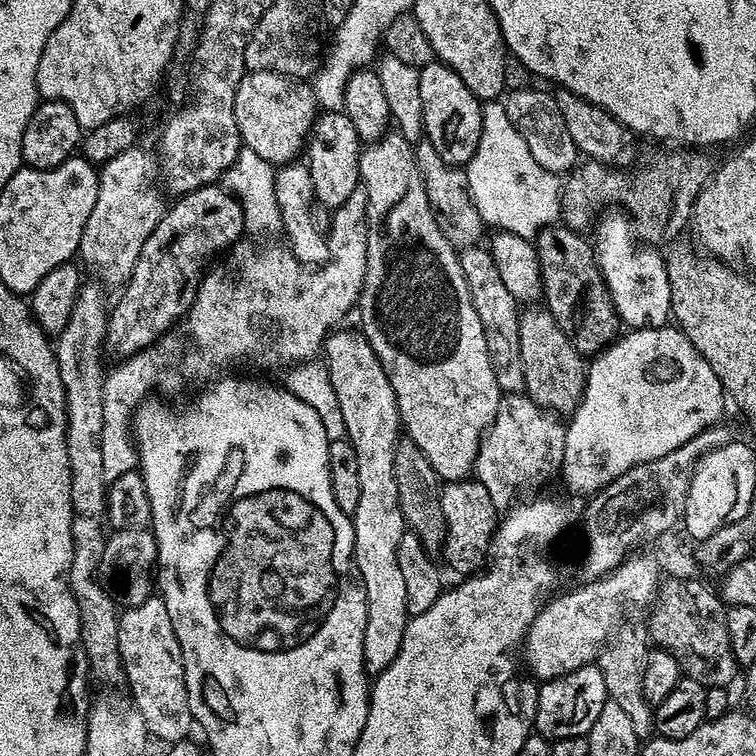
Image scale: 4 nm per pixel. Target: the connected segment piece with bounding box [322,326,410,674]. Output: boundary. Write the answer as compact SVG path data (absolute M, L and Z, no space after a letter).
M337 327L324 339L322 363L328 371L330 386L334 386L338 410L342 410L345 437L354 446L354 454L358 454L358 487L361 495L355 512L350 516L354 530L352 558L368 603L364 671L378 674L386 670L394 658L398 658L402 634L406 634L410 619L406 606L406 582L402 579L402 570L398 570L398 542L406 531L406 525L398 502L398 482L394 478L398 443L396 431L399 433L402 425L394 398L394 386L390 386L390 378L378 354L374 354L374 346L370 346L363 331L344 327Z

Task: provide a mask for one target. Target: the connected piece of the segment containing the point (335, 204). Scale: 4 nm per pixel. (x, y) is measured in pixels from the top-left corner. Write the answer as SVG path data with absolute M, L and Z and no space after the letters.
M321 111L312 124L306 141L306 163L310 178L314 182L316 204L329 210L335 210L354 194L360 183L360 153L362 144L360 135L354 130L354 122L343 112Z

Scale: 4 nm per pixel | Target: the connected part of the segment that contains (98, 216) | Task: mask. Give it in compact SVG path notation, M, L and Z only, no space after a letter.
M140 147L122 150L118 158L110 158L110 162L99 169L98 198L94 198L94 210L90 210L86 230L82 230L79 259L86 268L88 263L89 270L97 276L93 277L104 286L128 283L146 238L154 234L154 228L166 211L166 203L160 197L162 188L158 181L161 174L157 157Z

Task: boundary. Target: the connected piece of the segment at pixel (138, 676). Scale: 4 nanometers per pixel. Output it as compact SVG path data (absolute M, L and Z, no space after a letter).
M153 594L147 602L137 608L129 608L121 615L118 626L118 650L122 665L123 679L128 679L131 703L145 720L149 733L163 742L175 742L189 739L191 728L194 728L188 691L184 681L184 663L178 638L174 634L174 626L170 622L170 614L166 610L163 599Z

